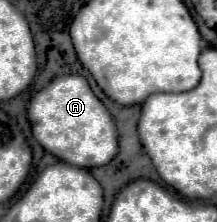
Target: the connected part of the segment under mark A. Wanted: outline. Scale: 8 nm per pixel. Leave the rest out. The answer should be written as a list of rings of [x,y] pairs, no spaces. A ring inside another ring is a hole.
[[[62,75],[40,89],[28,105],[34,139],[58,159],[84,169],[108,165],[118,153],[118,133],[104,103],[92,93],[82,75]],[[116,143],[116,149],[114,149]]]

